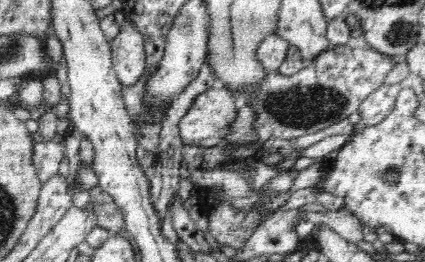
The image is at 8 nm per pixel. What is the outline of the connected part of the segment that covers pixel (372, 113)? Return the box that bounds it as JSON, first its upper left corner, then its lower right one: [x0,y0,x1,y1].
[358,83,403,126]

